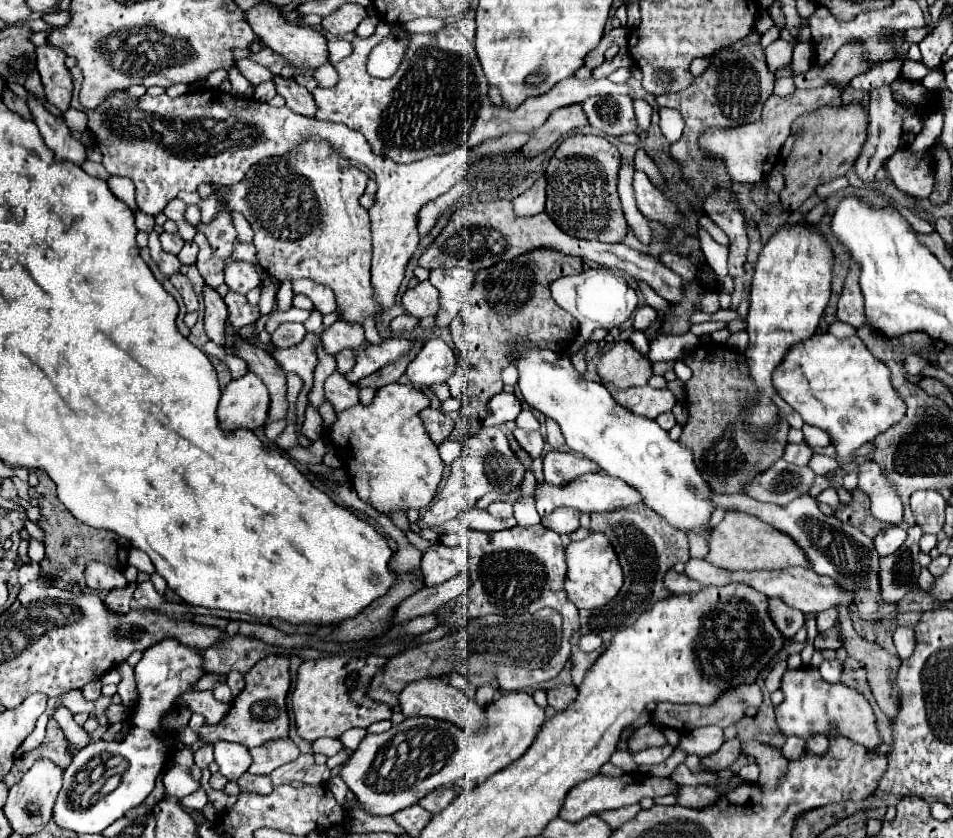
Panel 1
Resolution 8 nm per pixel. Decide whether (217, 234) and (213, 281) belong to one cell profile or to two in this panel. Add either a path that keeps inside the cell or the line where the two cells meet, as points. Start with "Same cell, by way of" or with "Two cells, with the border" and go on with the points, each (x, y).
Two cells, with the border (197, 232), (203, 233), (208, 238), (208, 241), (210, 242), (210, 245), (212, 246), (214, 255), (216, 255), (216, 257), (226, 260), (232, 254)

